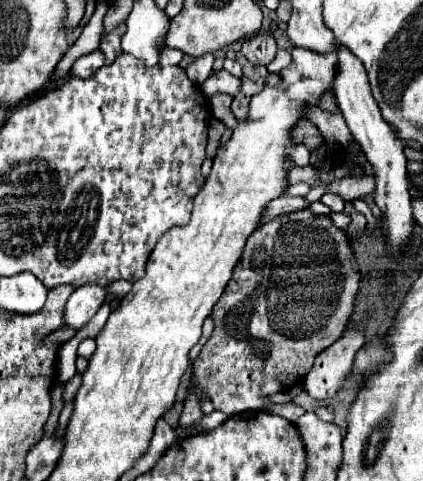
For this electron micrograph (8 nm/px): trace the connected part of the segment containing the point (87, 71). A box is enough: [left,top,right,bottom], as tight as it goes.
[70,51,104,79]

